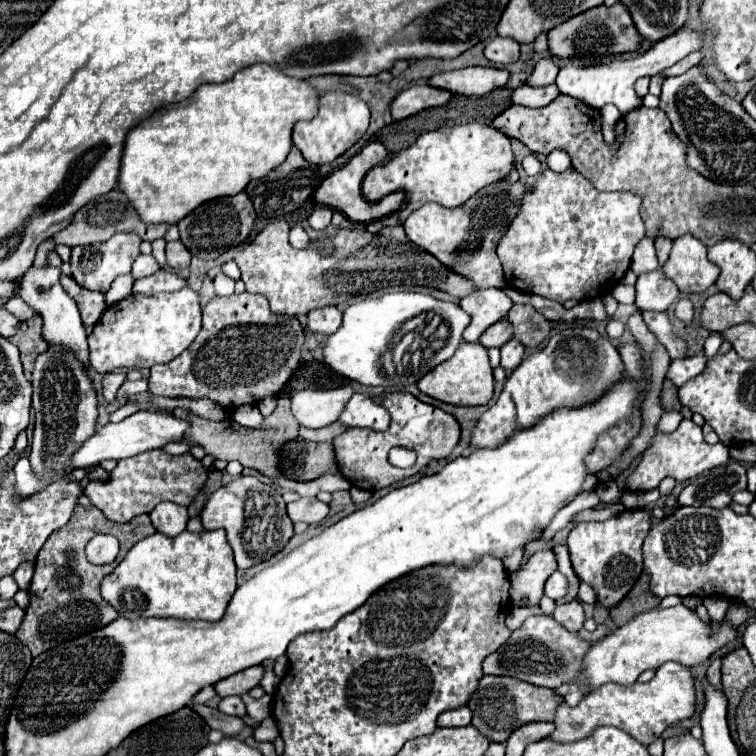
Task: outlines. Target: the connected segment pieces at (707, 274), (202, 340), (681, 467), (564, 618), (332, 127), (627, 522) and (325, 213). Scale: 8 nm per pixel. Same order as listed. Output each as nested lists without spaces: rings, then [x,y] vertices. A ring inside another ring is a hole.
[[[692,234],[674,240],[670,258],[662,266],[662,272],[674,280],[680,292],[686,294],[702,292],[718,278],[718,266],[708,260],[706,246],[698,238],[692,238]]]
[[[262,294],[212,298],[202,308],[202,330],[178,358],[150,368],[150,392],[166,398],[208,398],[226,410],[276,396],[300,364],[304,328],[298,318],[272,314]]]
[[[684,418],[680,422],[680,426],[670,434],[656,430],[656,434],[652,438],[652,444],[642,452],[642,458],[640,458],[638,466],[634,468],[632,474],[626,476],[626,480],[624,480],[626,490],[648,492],[648,490],[658,488],[658,484],[664,478],[674,478],[676,482],[688,482],[688,480],[700,476],[702,472],[706,472],[710,468],[728,464],[728,460],[730,460],[730,452],[722,442],[706,444],[704,438],[702,438],[702,428],[696,426],[692,420]]]
[[[570,600],[566,604],[556,606],[554,610],[554,620],[560,622],[568,632],[578,632],[584,624],[584,610],[578,600]]]
[[[330,90],[330,92],[320,94],[318,114],[312,120],[294,124],[292,140],[294,140],[294,146],[304,154],[304,158],[310,164],[320,166],[320,164],[336,160],[352,144],[356,144],[360,140],[360,136],[366,132],[368,124],[370,124],[370,108],[362,98],[358,98],[354,94]]]
[[[624,510],[606,522],[580,522],[568,536],[572,568],[582,582],[594,586],[598,602],[614,606],[628,594],[642,572],[642,542],[650,530],[650,514],[644,510]]]
[[[316,206],[314,212],[308,216],[308,224],[314,230],[324,230],[330,224],[330,218],[332,218],[332,210],[328,206]]]

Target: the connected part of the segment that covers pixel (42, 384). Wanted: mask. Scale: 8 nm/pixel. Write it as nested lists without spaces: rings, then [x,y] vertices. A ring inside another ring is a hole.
[[[50,346],[34,362],[32,370],[32,408],[36,412],[34,440],[30,462],[40,474],[50,474],[68,462],[68,456],[78,450],[96,430],[98,392],[86,366],[66,346]]]

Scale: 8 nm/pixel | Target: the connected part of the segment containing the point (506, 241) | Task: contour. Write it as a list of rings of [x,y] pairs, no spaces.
[[[546,170],[532,192],[522,200],[518,216],[498,244],[506,284],[528,294],[538,294],[564,304],[566,300],[604,298],[614,290],[630,268],[632,252],[644,238],[644,222],[638,214],[640,196],[630,192],[600,192],[580,172]]]

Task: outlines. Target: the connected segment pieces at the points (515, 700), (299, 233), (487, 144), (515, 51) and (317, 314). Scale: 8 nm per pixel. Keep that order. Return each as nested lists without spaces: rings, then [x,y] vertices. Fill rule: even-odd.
[[[484,676],[476,688],[476,692],[468,700],[468,708],[472,710],[472,726],[484,734],[490,742],[506,742],[512,730],[528,722],[552,722],[554,710],[562,702],[562,698],[554,690],[546,690],[510,676]],[[544,696],[548,698],[548,708],[544,708]]]
[[[296,224],[290,229],[289,242],[296,249],[307,248],[310,244],[310,239],[307,238],[307,233],[300,224]]]
[[[470,122],[454,128],[442,126],[438,130],[424,132],[418,136],[414,144],[394,154],[388,164],[374,166],[366,174],[362,182],[362,194],[366,196],[366,200],[380,200],[398,190],[402,190],[408,198],[400,210],[380,220],[368,222],[366,230],[376,234],[384,226],[398,226],[426,202],[438,202],[446,208],[462,206],[480,188],[508,176],[512,166],[514,166],[514,154],[510,148],[510,140],[508,136],[500,134],[500,130],[496,130],[494,126]]]
[[[496,36],[484,48],[484,56],[490,62],[496,62],[496,64],[512,64],[512,62],[516,62],[520,58],[520,44],[514,42],[512,38]]]
[[[336,306],[318,308],[308,314],[308,328],[312,332],[320,332],[326,336],[334,334],[340,328],[340,322],[342,322],[342,312]]]

